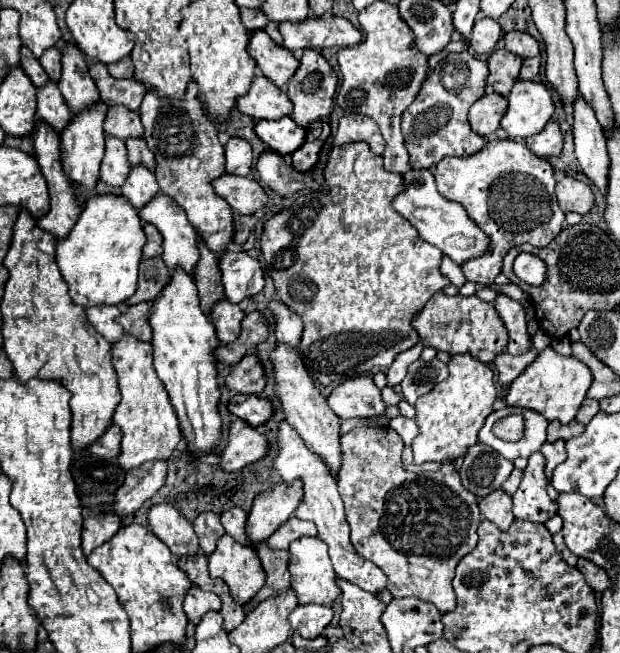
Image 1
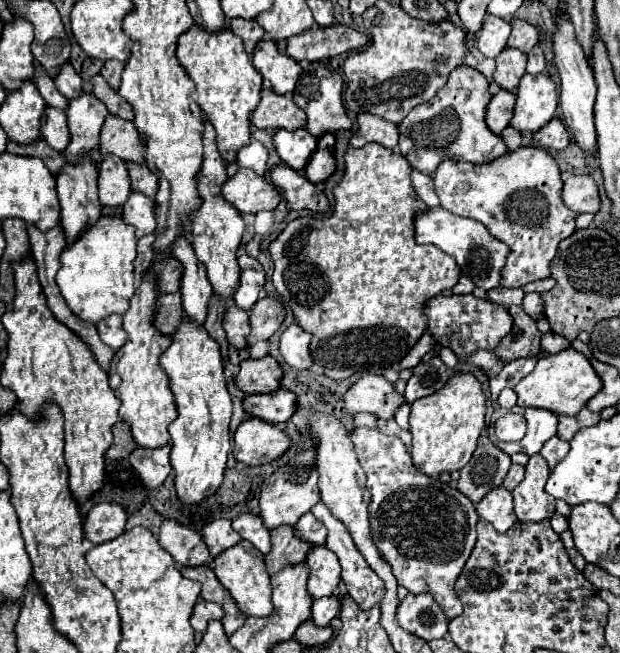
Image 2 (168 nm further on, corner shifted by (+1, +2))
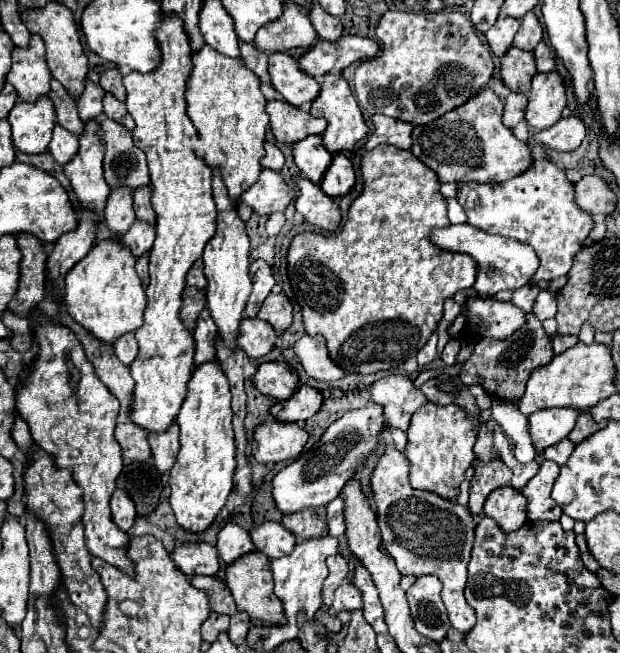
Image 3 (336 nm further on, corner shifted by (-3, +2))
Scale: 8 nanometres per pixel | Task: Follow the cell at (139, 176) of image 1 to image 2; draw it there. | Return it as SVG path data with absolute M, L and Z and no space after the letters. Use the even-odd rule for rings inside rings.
M131 192L123 206L123 220L135 228L135 236L143 238L155 232L155 202L141 192Z

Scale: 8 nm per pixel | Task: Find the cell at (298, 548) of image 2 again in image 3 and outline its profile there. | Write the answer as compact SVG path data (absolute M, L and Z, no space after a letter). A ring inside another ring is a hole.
M325 506L311 508L311 512L297 512L295 516L285 516L281 524L295 536L297 544L307 538L319 538L327 534L325 522Z

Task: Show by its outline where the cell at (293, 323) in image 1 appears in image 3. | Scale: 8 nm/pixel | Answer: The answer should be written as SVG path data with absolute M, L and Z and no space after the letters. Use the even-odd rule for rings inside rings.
M305 334L303 338L299 338L295 342L293 352L299 358L307 376L311 376L311 378L317 378L323 382L333 382L333 380L339 380L341 376L345 376L345 372L329 358L323 336Z

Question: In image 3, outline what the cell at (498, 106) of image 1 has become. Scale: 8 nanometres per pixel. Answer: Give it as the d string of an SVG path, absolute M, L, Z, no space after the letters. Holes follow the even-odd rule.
M509 94L505 98L505 110L503 110L503 124L507 128L513 128L515 124L519 124L523 118L525 118L525 102L527 98L523 94Z

